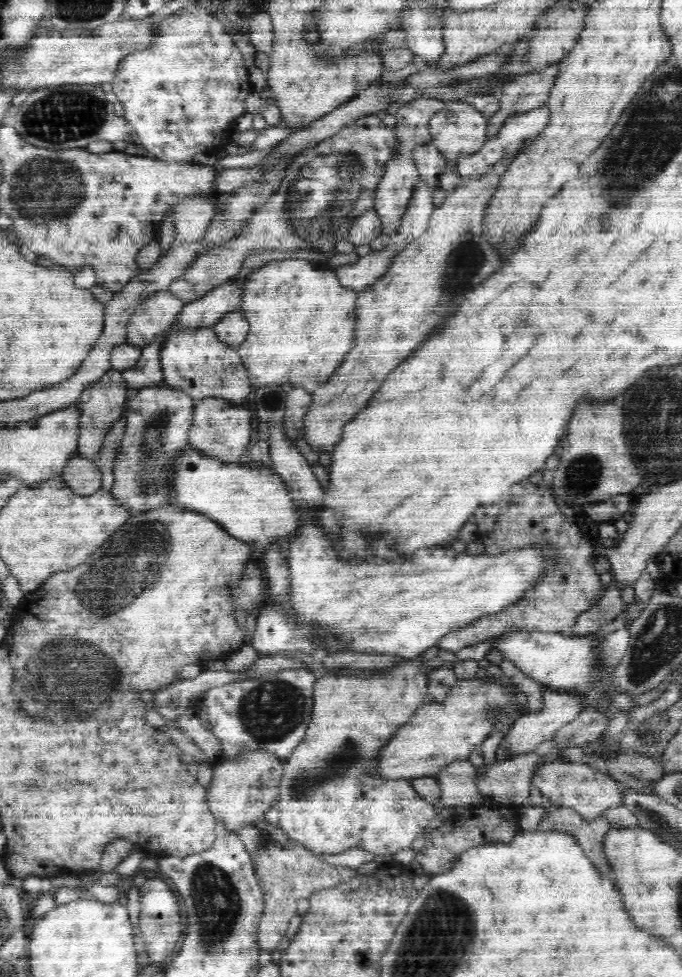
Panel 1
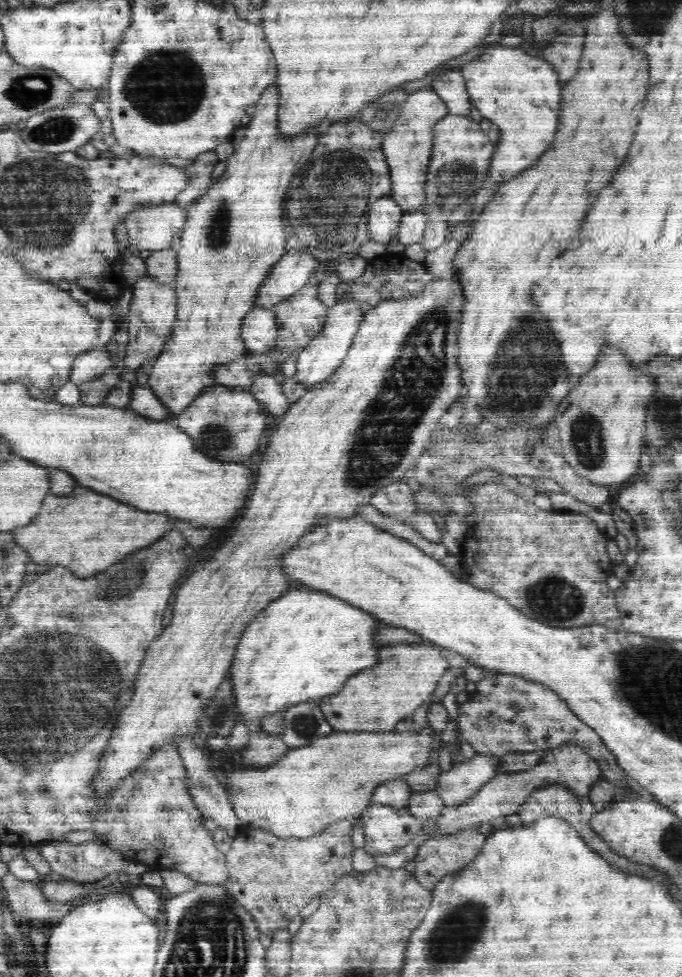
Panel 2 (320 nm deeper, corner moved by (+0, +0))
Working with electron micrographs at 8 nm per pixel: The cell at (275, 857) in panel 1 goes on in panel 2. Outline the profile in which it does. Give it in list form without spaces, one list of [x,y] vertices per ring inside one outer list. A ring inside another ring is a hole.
[[[351,818],[329,824],[318,836],[310,838],[281,838],[262,827],[242,828],[233,838],[231,848],[226,853],[229,870],[225,889],[230,897],[253,915],[262,933],[271,937],[278,928],[286,929],[290,921],[316,896],[322,895],[328,887],[334,886],[342,875],[354,871],[352,846],[353,821]]]

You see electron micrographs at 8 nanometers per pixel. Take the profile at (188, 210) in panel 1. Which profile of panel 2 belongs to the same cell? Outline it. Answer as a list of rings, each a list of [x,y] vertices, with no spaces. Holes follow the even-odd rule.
[[[170,202],[138,207],[125,218],[129,242],[134,249],[159,251],[168,248],[172,237],[184,230],[189,207]]]

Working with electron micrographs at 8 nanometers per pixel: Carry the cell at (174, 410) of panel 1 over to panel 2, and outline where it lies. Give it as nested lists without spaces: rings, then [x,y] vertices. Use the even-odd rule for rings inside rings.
[[[135,384],[127,409],[152,421],[170,420],[170,410],[150,387]]]

